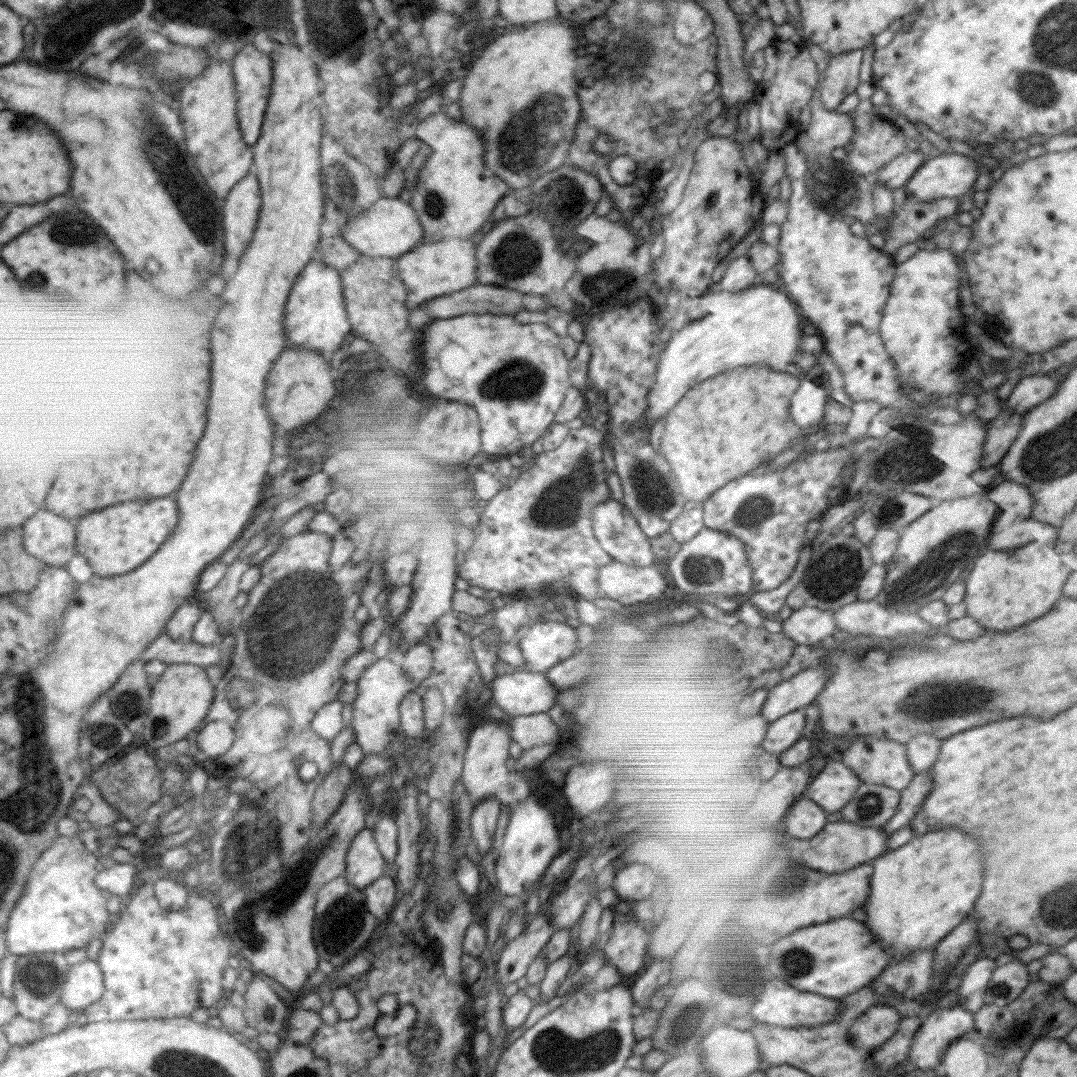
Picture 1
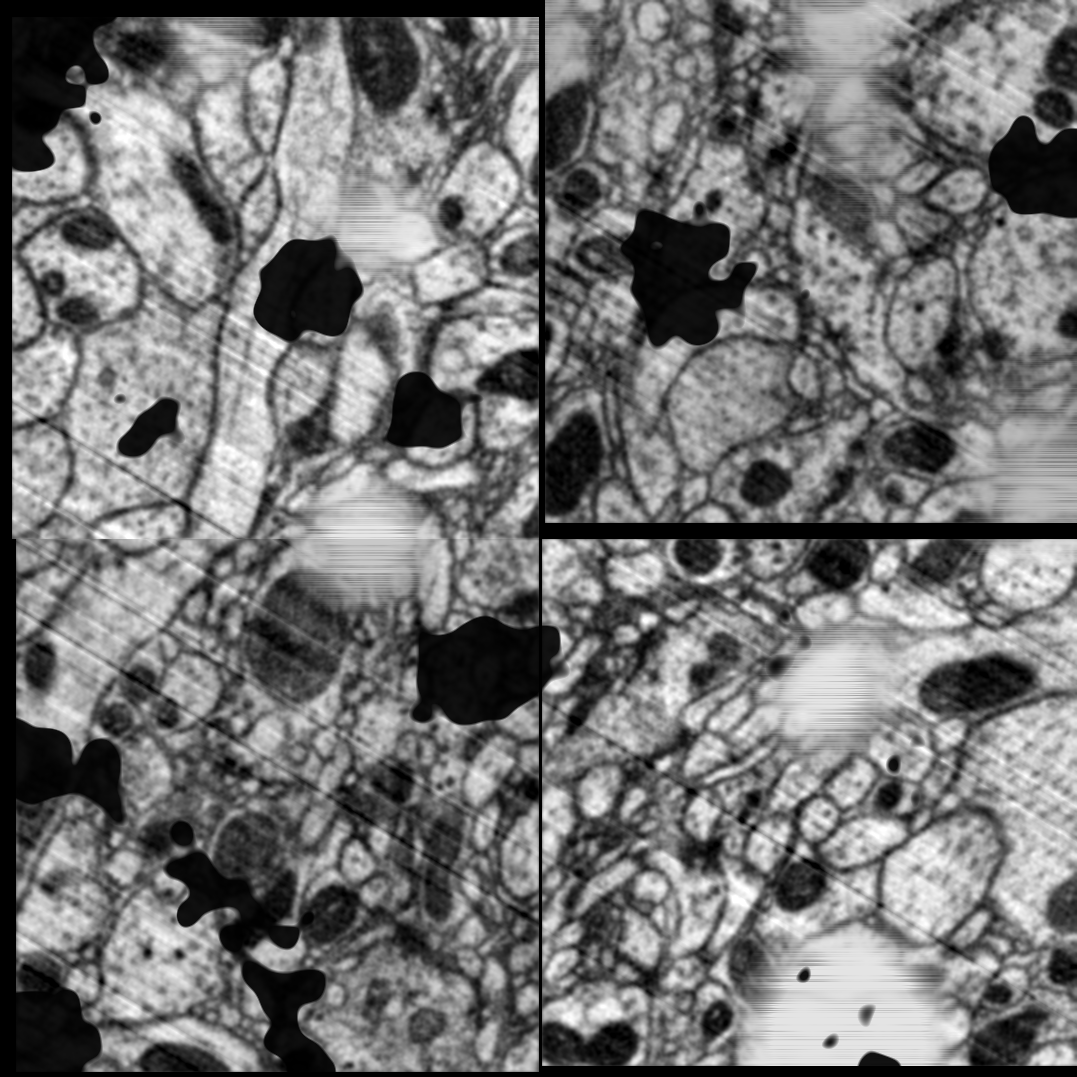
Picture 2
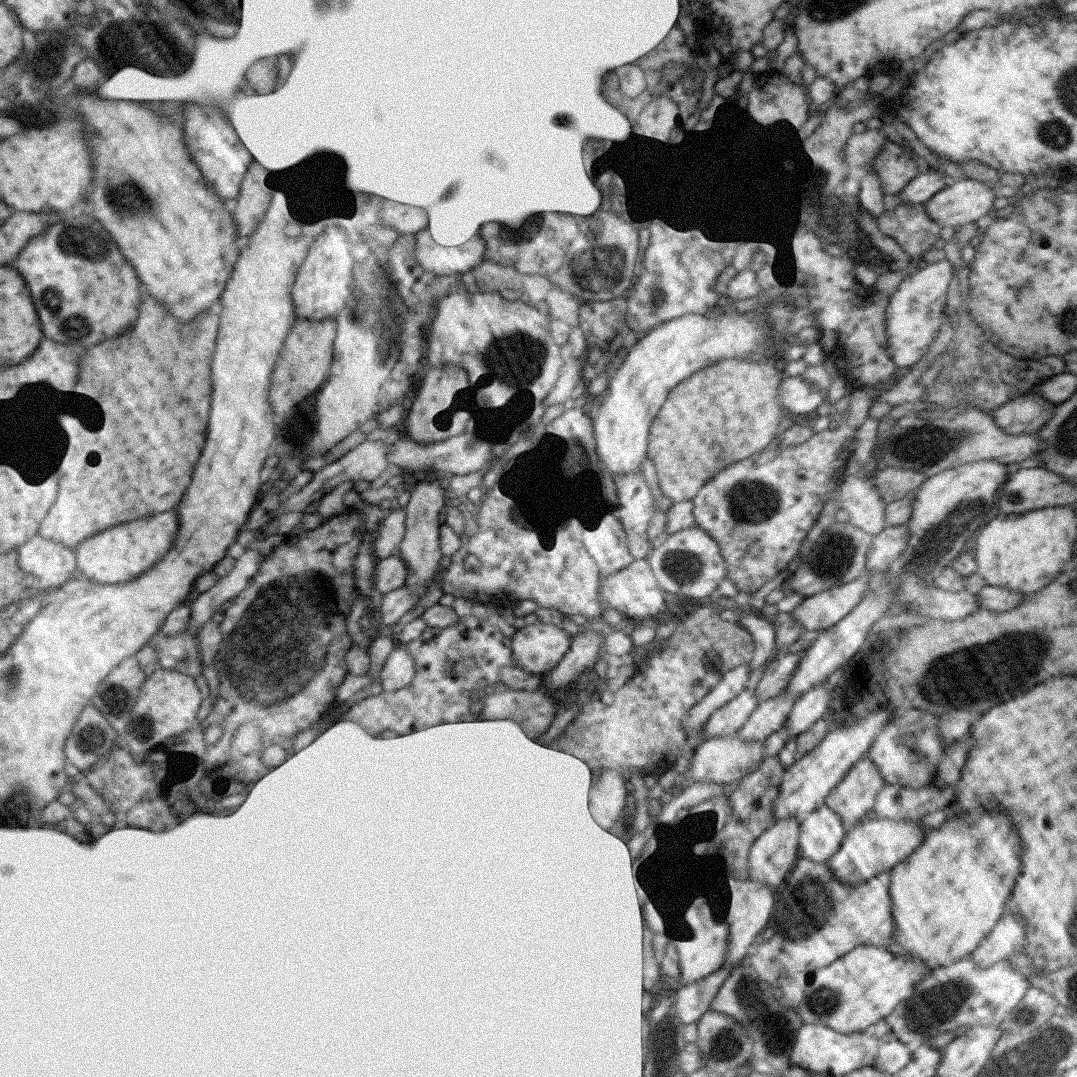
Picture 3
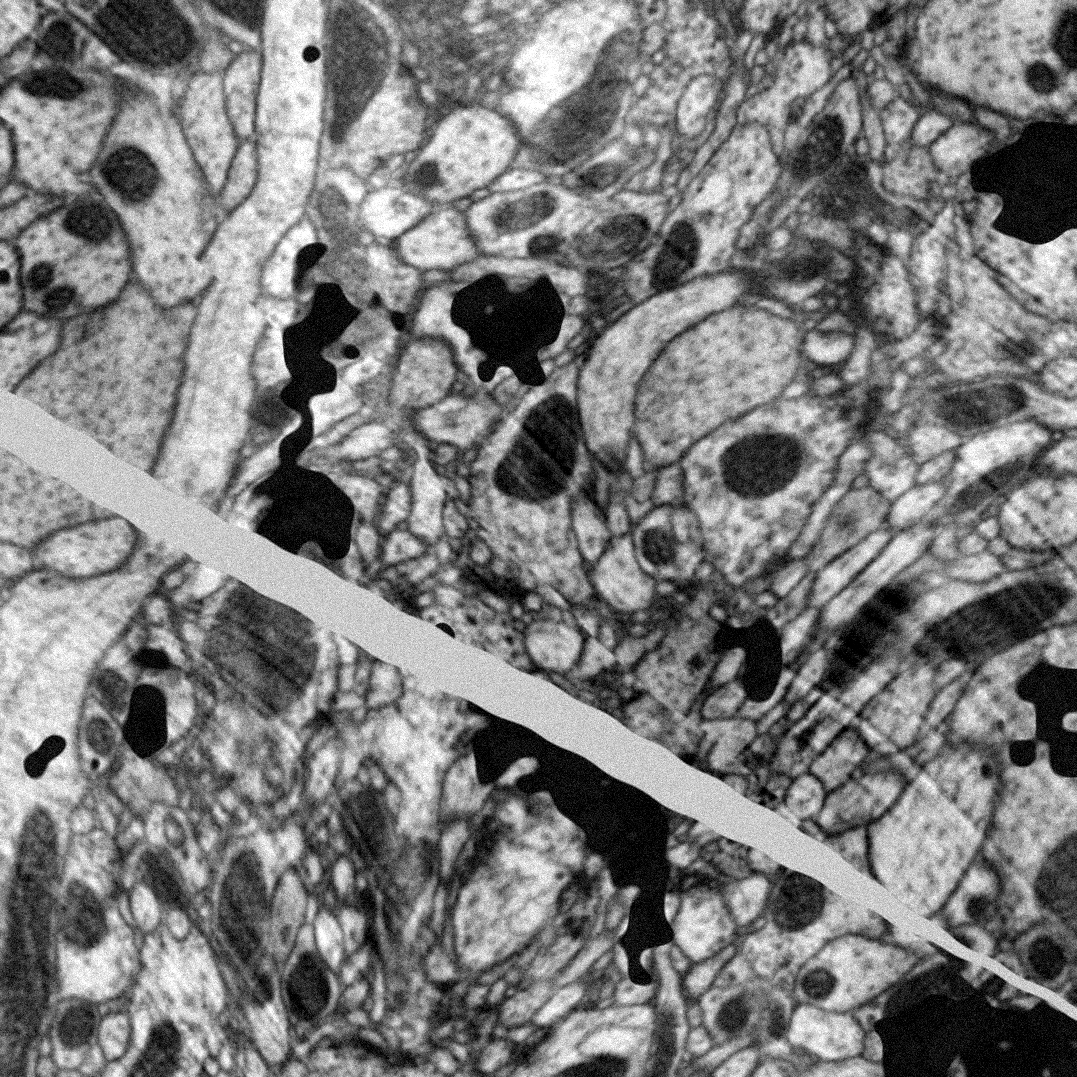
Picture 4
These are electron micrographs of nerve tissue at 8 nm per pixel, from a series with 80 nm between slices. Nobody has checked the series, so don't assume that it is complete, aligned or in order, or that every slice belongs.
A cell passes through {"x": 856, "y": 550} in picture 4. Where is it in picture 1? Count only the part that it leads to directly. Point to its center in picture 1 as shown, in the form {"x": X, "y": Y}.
{"x": 805, "y": 626}

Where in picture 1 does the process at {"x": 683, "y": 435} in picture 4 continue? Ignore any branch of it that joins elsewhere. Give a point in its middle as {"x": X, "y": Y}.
{"x": 730, "y": 425}

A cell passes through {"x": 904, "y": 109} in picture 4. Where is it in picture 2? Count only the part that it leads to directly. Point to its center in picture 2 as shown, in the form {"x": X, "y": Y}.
{"x": 891, "y": 151}

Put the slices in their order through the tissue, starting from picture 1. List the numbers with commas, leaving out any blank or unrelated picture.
1, 2, 3, 4

